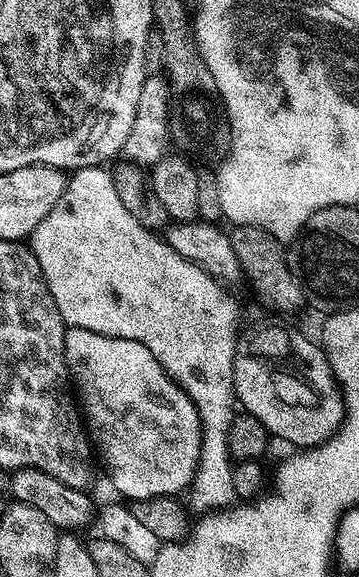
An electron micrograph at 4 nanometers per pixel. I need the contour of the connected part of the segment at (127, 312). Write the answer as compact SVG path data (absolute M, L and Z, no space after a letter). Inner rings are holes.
M107 167L78 168L67 177L67 184L62 190L62 196L53 204L53 208L33 230L30 237L32 253L38 258L40 269L44 275L44 281L48 283L50 294L62 314L65 325L74 328L85 328L91 332L97 332L103 336L113 336L123 340L133 340L146 350L150 350L156 358L159 356L228 356L228 376L234 378L234 362L238 355L238 348L232 345L232 303L237 297L221 281L209 272L203 272L196 264L191 264L186 258L182 258L171 248L167 239L160 240L155 231L144 228L131 209L124 204L118 196L118 190L114 186L114 178Z

